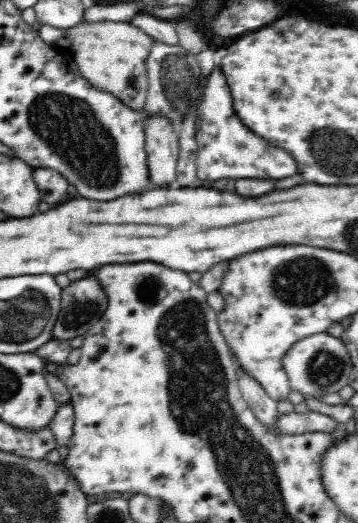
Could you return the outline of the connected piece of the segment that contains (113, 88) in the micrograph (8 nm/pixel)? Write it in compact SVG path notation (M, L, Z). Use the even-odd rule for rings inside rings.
M98 21L78 23L66 29L66 37L72 40L69 54L80 74L92 86L119 98L126 106L140 111L147 99L147 58L153 38L130 22Z

